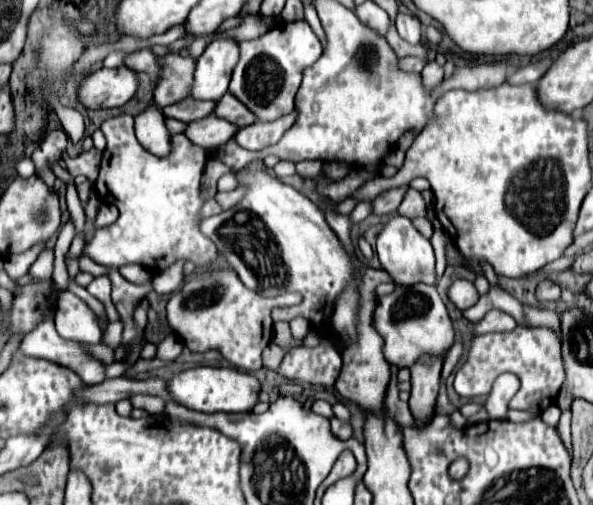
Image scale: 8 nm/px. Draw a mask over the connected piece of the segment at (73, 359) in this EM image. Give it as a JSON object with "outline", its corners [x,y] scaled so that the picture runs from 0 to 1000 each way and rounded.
{"outline":[[[91,616],[74,624],[74,632],[37,671],[37,699],[57,711],[78,711],[98,723],[111,723],[138,747],[145,762],[162,762],[175,754],[175,719],[142,699],[132,679],[108,675],[91,651]]]}

